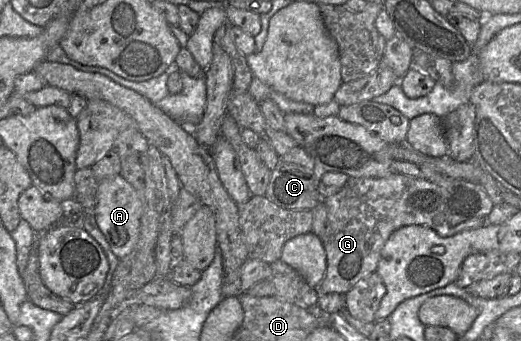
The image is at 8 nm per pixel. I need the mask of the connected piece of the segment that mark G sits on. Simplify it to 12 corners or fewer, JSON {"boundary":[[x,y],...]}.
{"boundary":[[350,177],[325,199],[321,293],[376,272],[397,229],[479,228],[444,216],[434,182]]}

